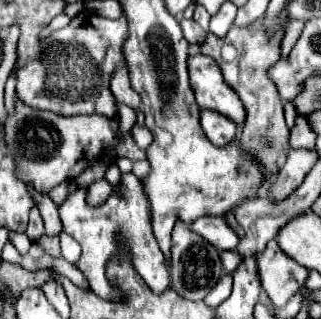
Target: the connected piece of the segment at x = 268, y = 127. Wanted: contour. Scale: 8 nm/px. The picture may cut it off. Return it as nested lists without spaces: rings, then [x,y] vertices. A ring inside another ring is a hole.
[[[257,20],[251,28],[237,28],[231,26],[231,30],[223,36],[217,38],[215,34],[207,32],[205,40],[197,46],[199,54],[211,56],[219,68],[223,70],[225,80],[235,88],[235,92],[241,96],[245,108],[247,108],[247,120],[241,132],[241,148],[245,154],[249,154],[255,162],[259,162],[261,170],[269,176],[275,178],[279,174],[281,168],[281,160],[287,158],[287,150],[289,150],[289,128],[285,124],[283,118],[283,102],[277,94],[277,88],[273,86],[273,80],[269,76],[265,76],[265,68],[273,66],[273,62],[279,60],[279,42],[283,38],[283,30],[277,32],[275,36],[267,36],[263,30],[263,20]],[[229,44],[235,48],[235,58],[225,62],[221,58],[221,48]]]

